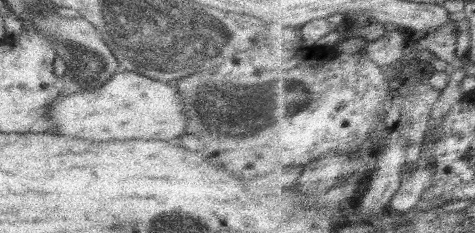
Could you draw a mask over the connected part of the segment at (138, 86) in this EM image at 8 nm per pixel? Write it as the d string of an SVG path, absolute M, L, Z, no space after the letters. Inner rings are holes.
M118 71L106 84L93 89L80 89L64 94L49 105L49 116L53 119L56 135L86 139L92 143L102 141L124 141L124 139L162 139L178 141L187 126L187 115L182 111L183 103L176 89L164 85L164 81L154 80L150 76L138 75L132 71Z

